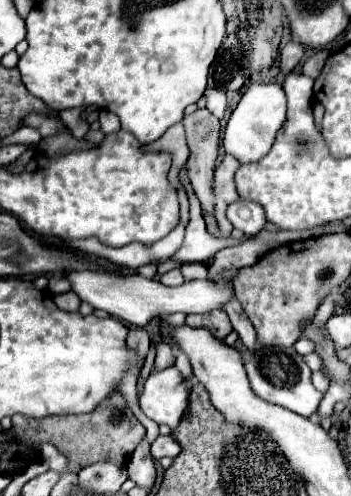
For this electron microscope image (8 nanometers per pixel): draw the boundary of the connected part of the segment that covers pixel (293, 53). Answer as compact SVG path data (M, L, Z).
M289 41L285 47L283 47L283 51L281 51L281 71L283 73L289 73L289 71L293 71L299 63L301 63L301 59L307 55L307 47L303 45L303 43L297 43L297 41Z

